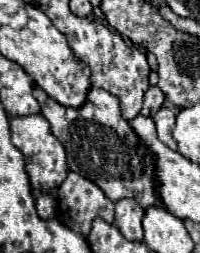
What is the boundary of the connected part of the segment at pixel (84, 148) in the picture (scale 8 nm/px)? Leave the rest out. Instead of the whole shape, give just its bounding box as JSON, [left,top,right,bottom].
[33,86,165,208]

